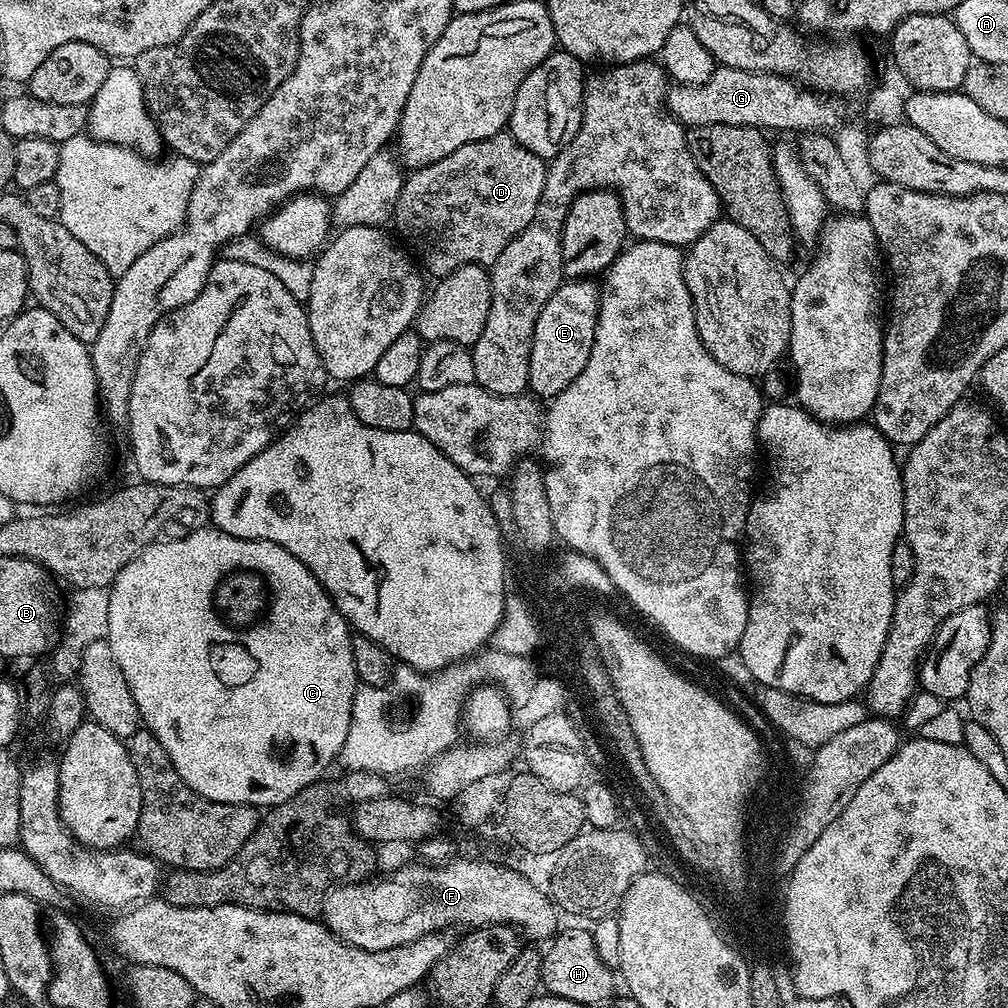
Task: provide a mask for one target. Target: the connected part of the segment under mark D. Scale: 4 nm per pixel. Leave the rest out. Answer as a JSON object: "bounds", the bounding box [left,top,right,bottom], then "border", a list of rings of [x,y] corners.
{"bounds":[394,132,547,278],"border":[[[499,132],[490,138],[458,146],[454,154],[438,158],[438,162],[430,166],[409,171],[404,177],[402,194],[398,194],[394,225],[408,239],[407,247],[418,257],[423,271],[432,278],[445,276],[467,264],[491,266],[513,238],[530,226],[530,218],[534,218],[534,210],[538,210],[538,198],[542,198],[542,186],[546,186],[547,173],[544,159],[530,154],[511,132]]]}

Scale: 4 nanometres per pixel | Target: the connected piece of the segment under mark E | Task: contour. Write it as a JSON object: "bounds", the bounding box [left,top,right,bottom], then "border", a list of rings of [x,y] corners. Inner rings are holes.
{"bounds":[528,278,600,398],"border":[[[572,278],[561,283],[560,288],[554,290],[550,302],[542,306],[542,314],[538,314],[538,322],[534,326],[528,375],[528,388],[537,397],[551,398],[562,394],[562,390],[566,390],[566,386],[586,370],[586,362],[590,362],[590,350],[594,346],[599,309],[600,288],[592,278]]]}

